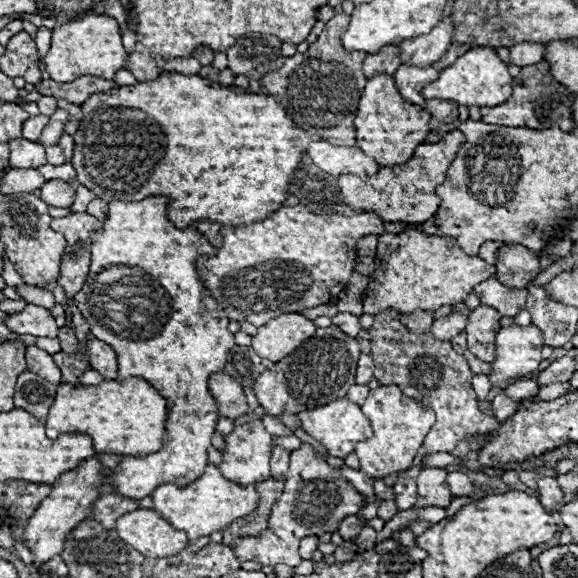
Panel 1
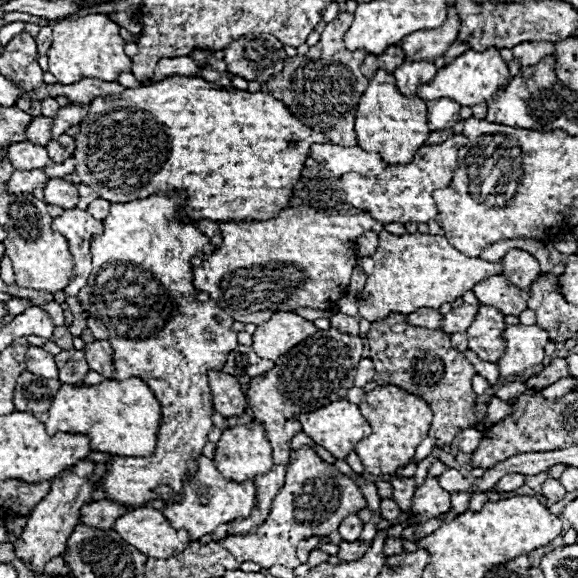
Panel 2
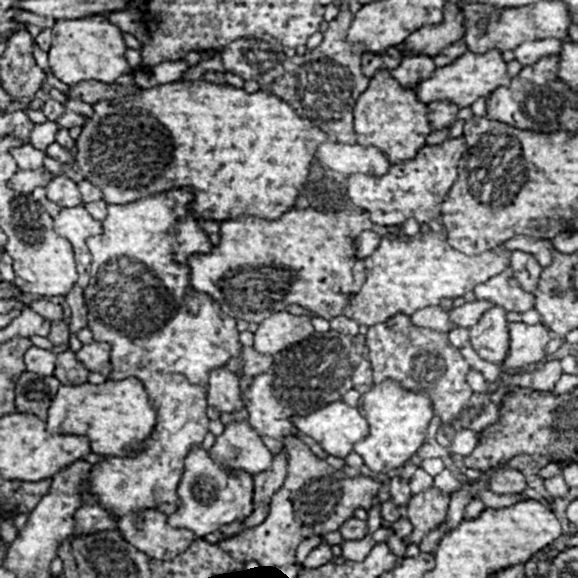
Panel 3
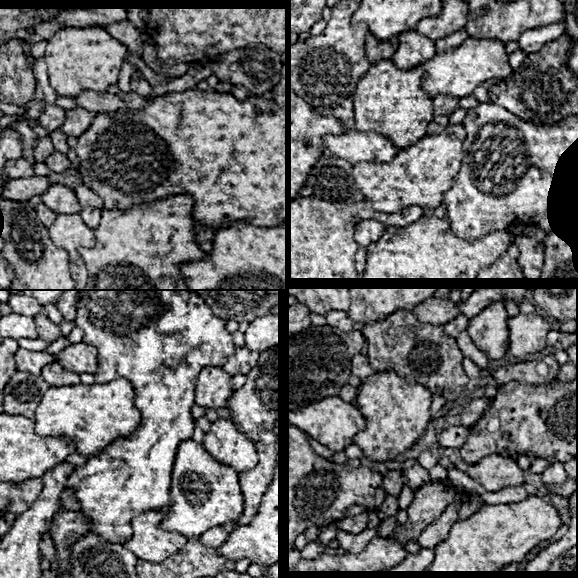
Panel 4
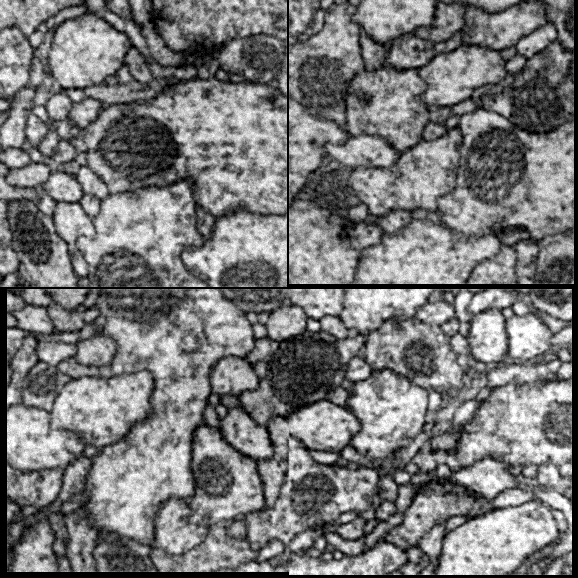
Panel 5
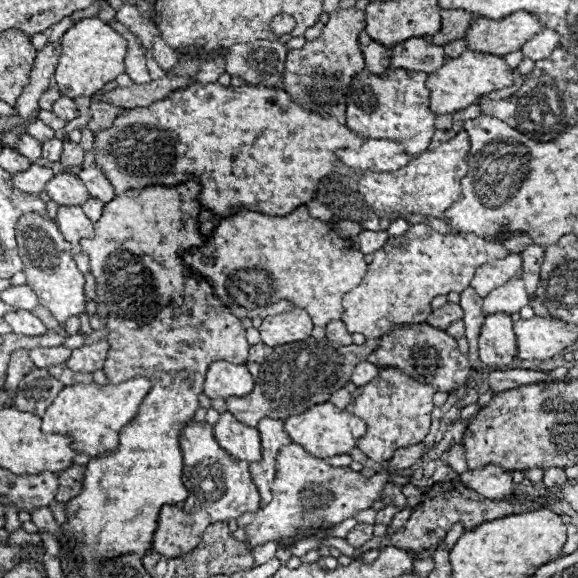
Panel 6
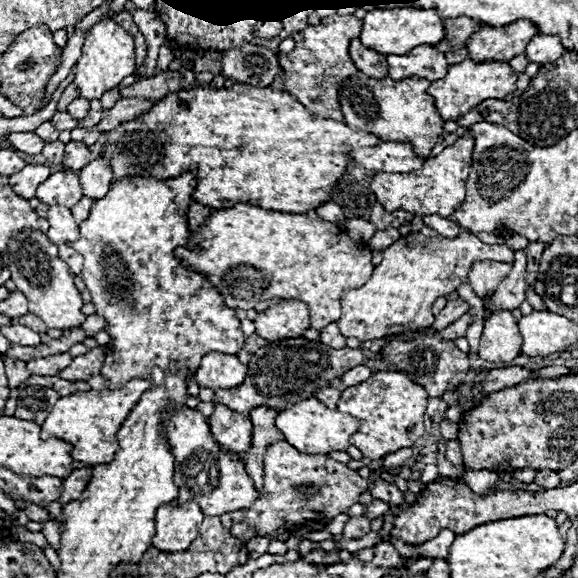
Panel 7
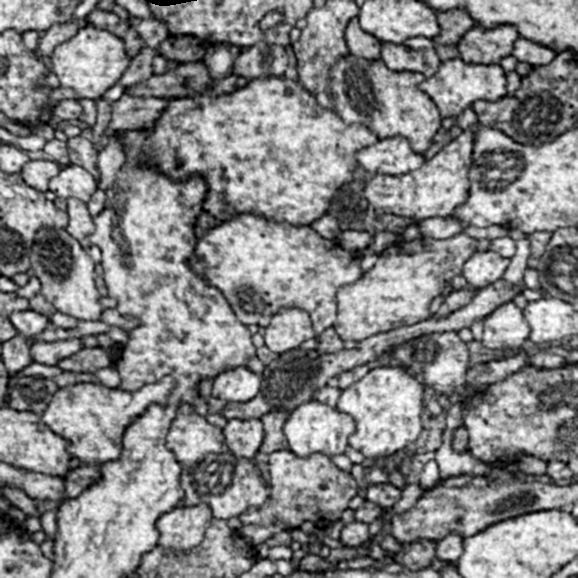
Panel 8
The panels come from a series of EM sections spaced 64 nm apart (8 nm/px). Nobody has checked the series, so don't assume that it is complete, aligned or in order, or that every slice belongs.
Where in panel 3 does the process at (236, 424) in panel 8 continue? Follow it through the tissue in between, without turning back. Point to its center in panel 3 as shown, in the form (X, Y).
(240, 448)

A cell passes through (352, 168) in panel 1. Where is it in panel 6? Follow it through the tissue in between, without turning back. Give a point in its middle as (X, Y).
(375, 155)

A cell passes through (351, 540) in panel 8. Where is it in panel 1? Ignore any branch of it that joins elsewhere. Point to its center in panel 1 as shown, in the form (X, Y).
(350, 529)

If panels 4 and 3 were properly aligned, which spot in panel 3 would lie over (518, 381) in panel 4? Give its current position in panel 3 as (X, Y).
(520, 388)

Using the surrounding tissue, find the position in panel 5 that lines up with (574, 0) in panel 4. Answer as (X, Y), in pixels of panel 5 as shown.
(569, 5)

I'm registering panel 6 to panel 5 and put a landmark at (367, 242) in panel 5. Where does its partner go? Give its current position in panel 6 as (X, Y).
(371, 248)

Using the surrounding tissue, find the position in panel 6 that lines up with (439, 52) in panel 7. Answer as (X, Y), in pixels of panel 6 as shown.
(439, 44)

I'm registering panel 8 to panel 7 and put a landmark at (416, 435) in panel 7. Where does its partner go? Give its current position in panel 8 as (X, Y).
(417, 431)

